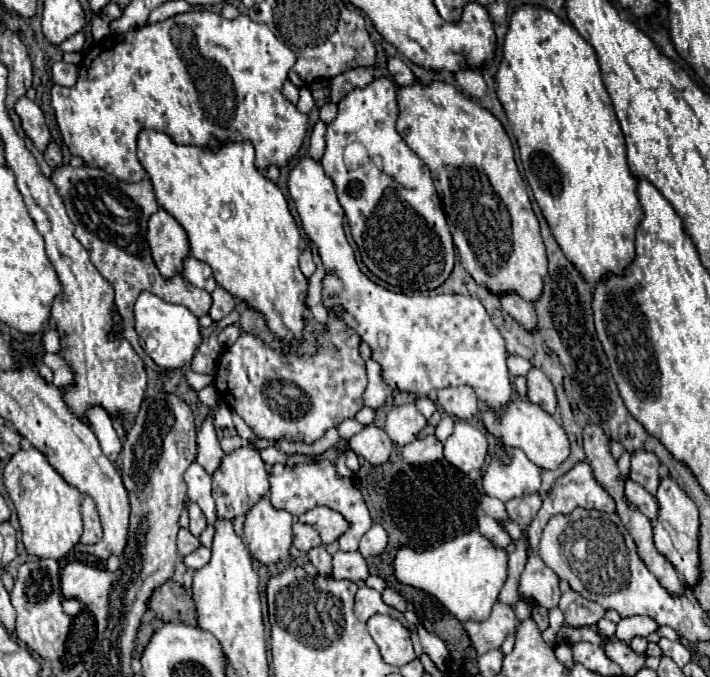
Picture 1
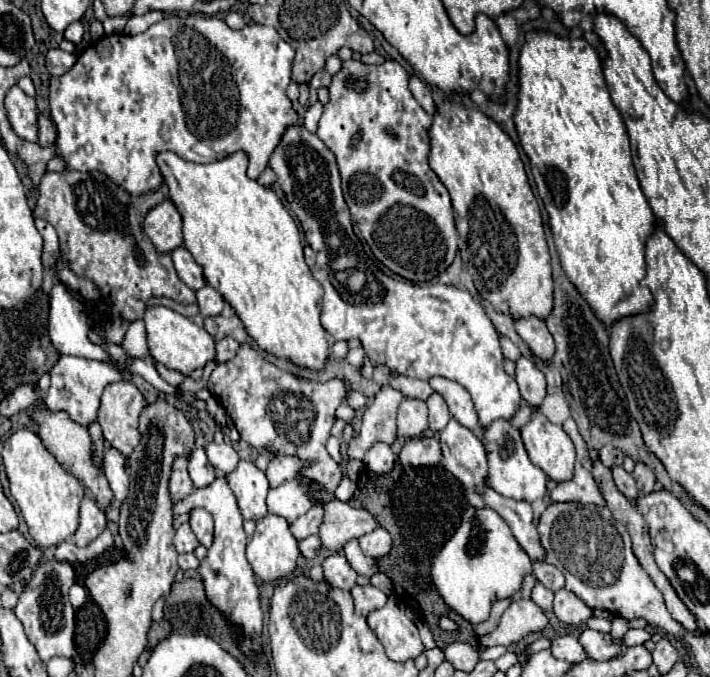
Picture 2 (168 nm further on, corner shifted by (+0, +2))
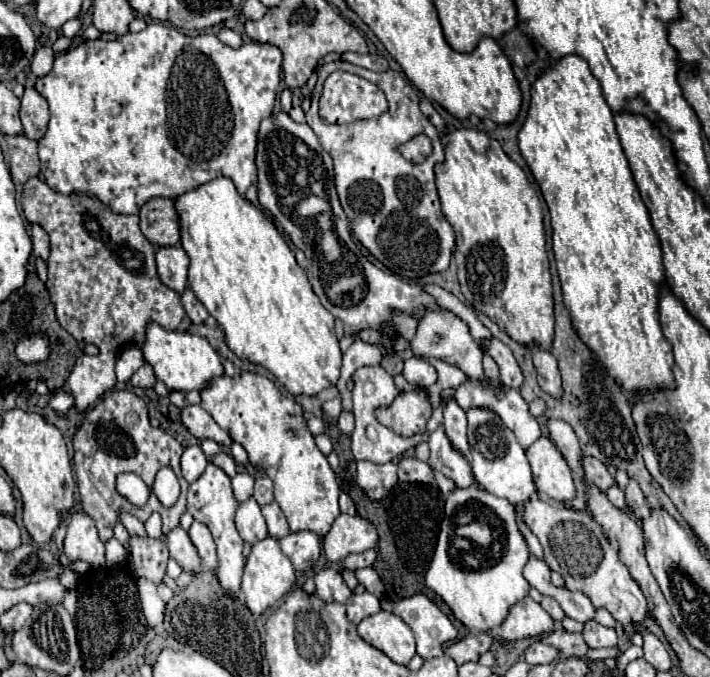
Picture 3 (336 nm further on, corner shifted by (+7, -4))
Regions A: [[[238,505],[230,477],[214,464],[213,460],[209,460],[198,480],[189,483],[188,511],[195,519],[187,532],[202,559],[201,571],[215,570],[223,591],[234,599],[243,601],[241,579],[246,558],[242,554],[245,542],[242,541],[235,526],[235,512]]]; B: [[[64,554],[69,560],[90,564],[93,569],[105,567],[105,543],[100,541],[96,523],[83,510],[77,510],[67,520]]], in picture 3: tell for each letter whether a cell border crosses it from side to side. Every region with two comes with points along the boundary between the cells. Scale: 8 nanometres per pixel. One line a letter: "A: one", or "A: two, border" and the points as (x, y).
A: two, border (194, 519), (201, 521), (211, 533), (218, 559), (215, 571)
B: one

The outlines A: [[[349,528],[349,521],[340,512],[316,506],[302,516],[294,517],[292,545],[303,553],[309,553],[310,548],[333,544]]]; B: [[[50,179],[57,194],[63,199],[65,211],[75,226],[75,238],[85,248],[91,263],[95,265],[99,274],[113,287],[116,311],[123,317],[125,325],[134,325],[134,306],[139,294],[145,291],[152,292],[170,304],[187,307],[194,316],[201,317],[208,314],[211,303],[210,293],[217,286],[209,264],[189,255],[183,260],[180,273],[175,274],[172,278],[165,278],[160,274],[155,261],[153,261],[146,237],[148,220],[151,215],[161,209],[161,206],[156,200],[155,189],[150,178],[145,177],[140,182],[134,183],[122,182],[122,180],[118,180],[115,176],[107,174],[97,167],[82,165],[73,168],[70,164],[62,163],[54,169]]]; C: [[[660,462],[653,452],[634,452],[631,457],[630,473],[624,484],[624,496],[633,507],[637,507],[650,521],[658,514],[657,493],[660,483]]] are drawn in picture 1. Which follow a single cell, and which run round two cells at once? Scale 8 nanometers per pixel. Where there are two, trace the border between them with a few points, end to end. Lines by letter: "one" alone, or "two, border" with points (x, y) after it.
A: two, border (297, 518), (308, 523), (316, 531), (322, 544)
B: two, border (180, 272), (191, 284), (201, 287), (209, 293)
C: two, border (628, 476), (640, 485), (653, 495)

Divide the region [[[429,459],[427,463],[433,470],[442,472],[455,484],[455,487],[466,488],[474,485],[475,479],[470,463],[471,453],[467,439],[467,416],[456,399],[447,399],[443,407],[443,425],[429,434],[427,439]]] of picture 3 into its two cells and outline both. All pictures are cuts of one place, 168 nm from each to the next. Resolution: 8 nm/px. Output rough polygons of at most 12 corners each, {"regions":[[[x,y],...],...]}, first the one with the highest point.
{"regions":[[[456,399],[443,407],[443,428],[450,445],[471,459],[467,416]],[[443,425],[429,434],[427,463],[455,487],[474,485],[470,460]]]}

